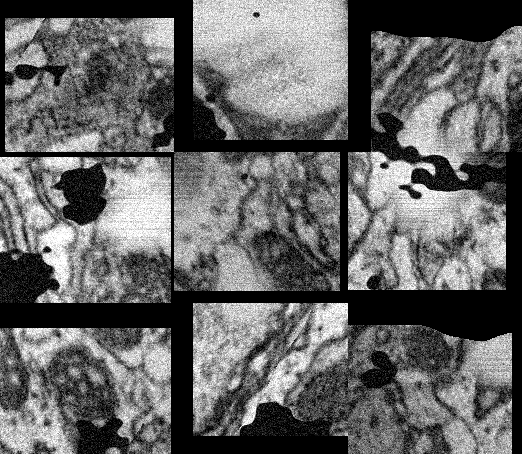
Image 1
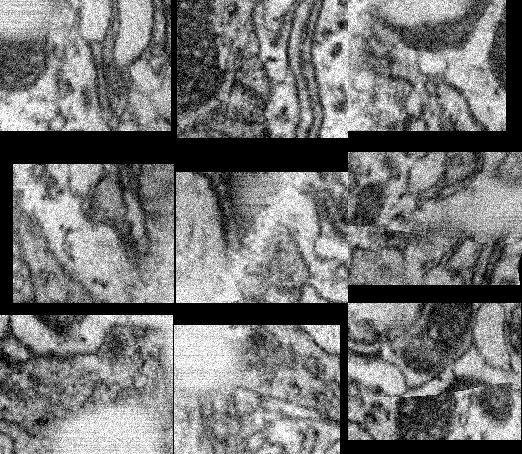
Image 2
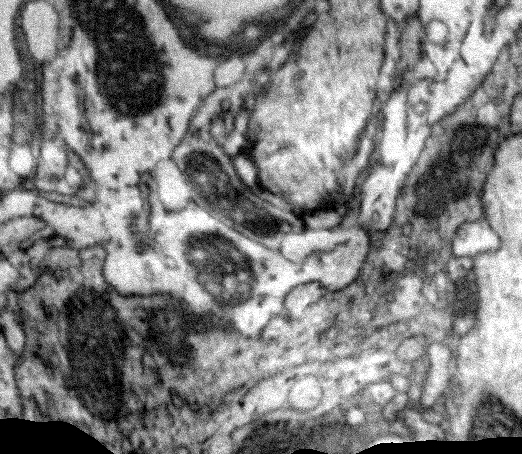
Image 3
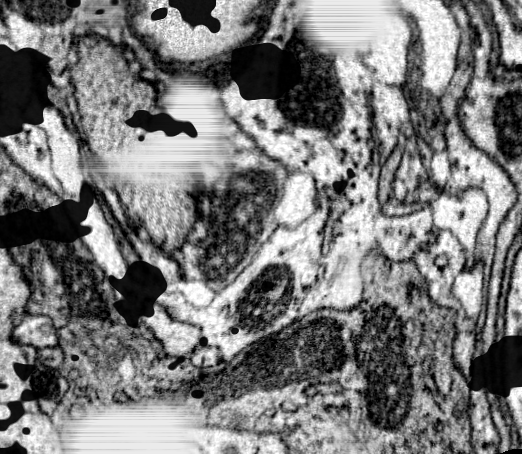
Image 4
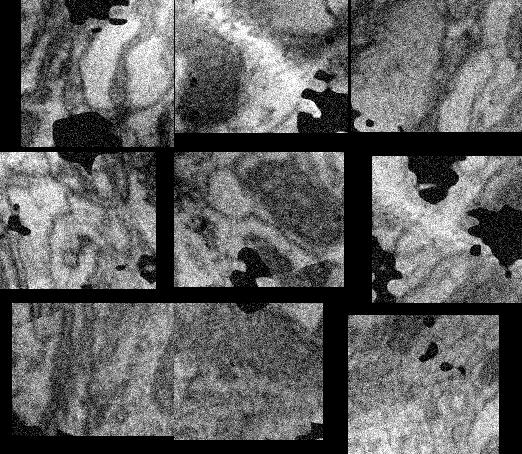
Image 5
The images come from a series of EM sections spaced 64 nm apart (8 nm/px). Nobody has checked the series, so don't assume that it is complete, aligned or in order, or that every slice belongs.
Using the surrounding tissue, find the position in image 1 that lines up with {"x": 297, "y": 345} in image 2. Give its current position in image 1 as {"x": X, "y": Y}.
{"x": 49, "y": 85}

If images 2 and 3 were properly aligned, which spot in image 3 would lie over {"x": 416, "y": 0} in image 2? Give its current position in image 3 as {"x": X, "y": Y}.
{"x": 246, "y": 12}

